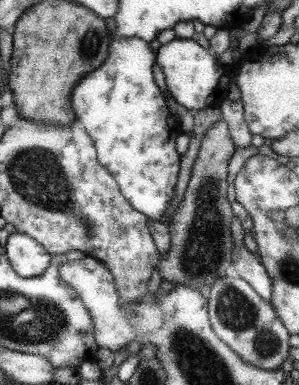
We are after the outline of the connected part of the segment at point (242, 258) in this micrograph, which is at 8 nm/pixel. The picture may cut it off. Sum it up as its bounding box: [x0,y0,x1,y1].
[233,245,271,302]

